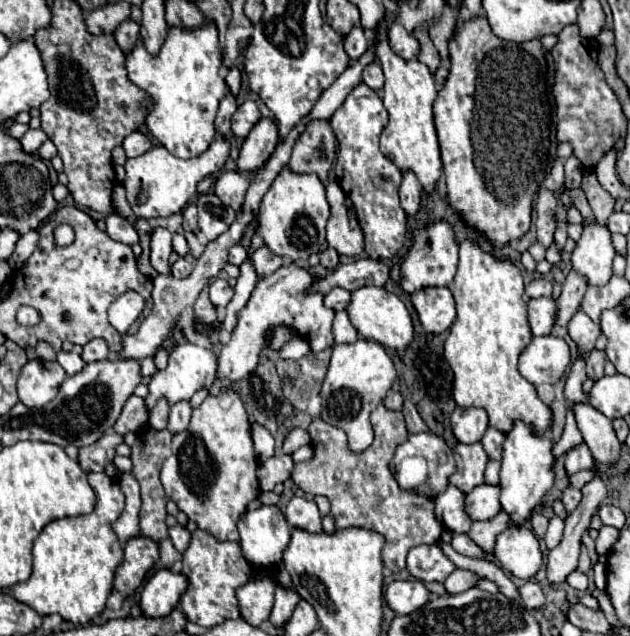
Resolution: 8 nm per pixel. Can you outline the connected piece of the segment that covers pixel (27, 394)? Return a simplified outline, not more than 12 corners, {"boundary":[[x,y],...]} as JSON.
{"boundary":[[30,360],[18,378],[20,402],[42,408],[66,372],[58,362]]}

